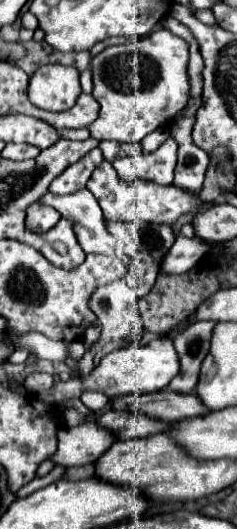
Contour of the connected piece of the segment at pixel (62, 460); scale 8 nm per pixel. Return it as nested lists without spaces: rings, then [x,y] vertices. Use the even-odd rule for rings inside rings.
[[[96,421],[64,427],[58,435],[58,449],[50,455],[50,461],[58,467],[78,467],[96,461],[108,445],[114,443],[114,435],[96,425]]]

